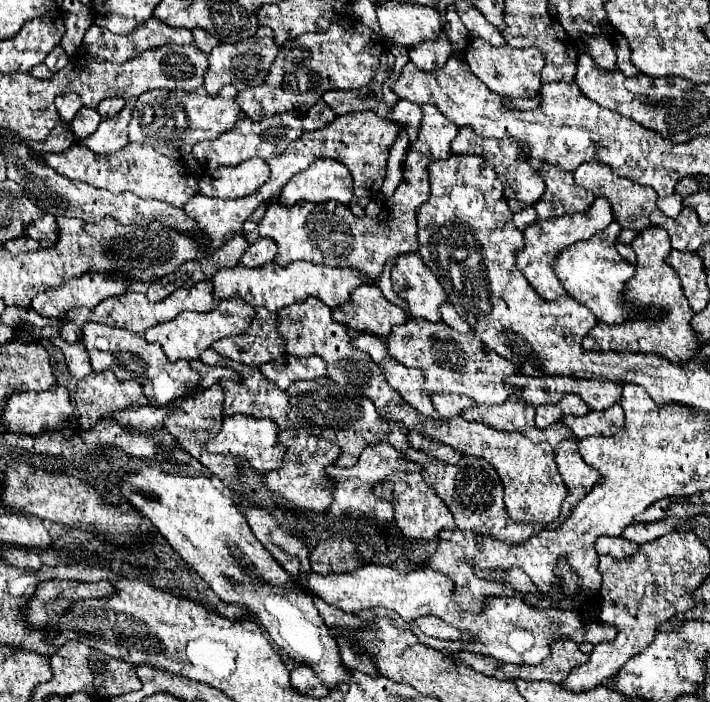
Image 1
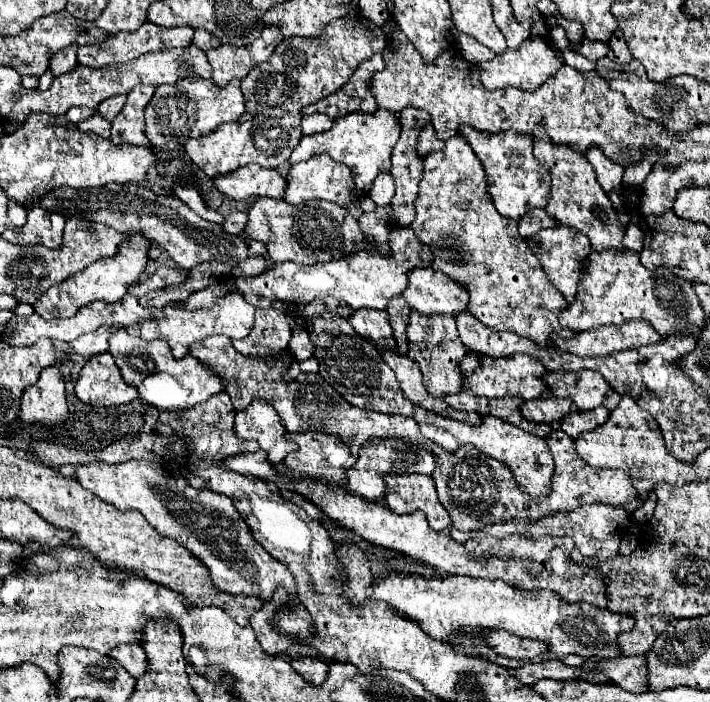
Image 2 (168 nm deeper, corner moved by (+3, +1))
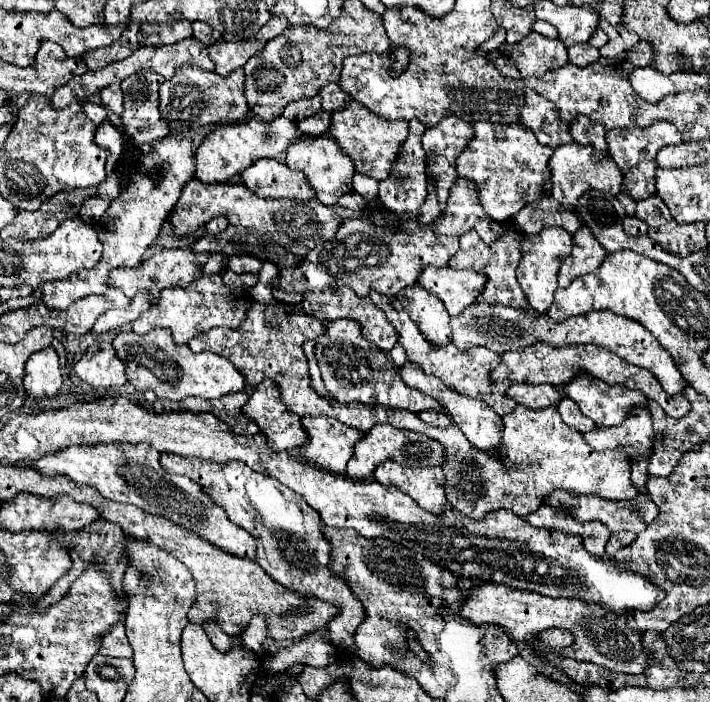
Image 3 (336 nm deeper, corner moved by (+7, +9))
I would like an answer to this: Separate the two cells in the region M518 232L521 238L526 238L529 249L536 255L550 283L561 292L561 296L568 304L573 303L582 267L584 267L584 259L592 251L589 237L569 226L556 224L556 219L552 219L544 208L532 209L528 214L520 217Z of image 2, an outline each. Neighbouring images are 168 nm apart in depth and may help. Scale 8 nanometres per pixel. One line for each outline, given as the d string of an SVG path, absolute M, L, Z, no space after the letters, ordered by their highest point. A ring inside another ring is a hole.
M544 208L532 209L518 220L518 232L521 238L533 238L539 231L553 226L556 226L556 219L552 219Z
M556 224L556 226L539 231L538 235L534 235L533 238L526 238L526 243L531 252L536 255L550 283L554 285L557 291L561 292L561 296L568 304L573 303L582 267L584 267L584 259L592 251L589 237L569 226Z

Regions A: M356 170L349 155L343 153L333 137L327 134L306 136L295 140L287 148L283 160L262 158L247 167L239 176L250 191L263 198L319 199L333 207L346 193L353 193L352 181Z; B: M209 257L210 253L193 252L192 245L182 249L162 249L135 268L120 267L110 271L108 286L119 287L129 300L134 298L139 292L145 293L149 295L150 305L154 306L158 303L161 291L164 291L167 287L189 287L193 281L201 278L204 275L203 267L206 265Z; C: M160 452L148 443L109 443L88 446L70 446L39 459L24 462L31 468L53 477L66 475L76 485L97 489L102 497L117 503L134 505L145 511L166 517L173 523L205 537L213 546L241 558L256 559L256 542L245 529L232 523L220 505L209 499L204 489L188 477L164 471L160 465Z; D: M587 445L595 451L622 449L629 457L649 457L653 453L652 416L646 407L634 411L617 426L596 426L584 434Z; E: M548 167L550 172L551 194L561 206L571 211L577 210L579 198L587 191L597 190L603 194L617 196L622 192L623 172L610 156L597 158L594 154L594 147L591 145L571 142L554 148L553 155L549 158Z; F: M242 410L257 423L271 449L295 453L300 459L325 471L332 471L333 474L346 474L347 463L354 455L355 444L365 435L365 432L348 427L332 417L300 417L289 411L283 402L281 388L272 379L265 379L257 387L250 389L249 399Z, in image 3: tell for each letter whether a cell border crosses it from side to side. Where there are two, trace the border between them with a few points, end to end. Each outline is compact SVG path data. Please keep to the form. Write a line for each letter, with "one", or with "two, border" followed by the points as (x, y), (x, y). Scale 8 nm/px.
A: two, border (284, 160), (290, 168), (299, 170), (304, 175), (316, 197)
B: one
C: one
D: one
E: one
F: two, border (302, 417), (300, 421), (307, 431), (308, 438), (295, 452)

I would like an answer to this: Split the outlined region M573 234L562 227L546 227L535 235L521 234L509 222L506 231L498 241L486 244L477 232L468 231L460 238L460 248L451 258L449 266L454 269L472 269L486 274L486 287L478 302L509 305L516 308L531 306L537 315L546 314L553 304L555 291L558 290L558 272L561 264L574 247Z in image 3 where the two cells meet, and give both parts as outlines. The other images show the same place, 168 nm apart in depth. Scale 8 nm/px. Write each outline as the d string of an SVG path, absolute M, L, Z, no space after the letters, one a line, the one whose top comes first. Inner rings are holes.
M509 222L503 236L493 244L486 244L474 230L468 231L460 238L460 248L451 258L449 266L454 269L472 269L486 274L486 287L481 292L481 296L478 296L478 302L509 305L516 308L528 306L528 301L516 276L516 269L521 259L520 236L520 231Z
M546 227L535 235L521 234L521 259L516 269L519 286L528 301L528 306L536 310L537 315L546 314L553 304L555 291L558 290L558 272L561 264L576 243L573 234L562 230L562 227Z

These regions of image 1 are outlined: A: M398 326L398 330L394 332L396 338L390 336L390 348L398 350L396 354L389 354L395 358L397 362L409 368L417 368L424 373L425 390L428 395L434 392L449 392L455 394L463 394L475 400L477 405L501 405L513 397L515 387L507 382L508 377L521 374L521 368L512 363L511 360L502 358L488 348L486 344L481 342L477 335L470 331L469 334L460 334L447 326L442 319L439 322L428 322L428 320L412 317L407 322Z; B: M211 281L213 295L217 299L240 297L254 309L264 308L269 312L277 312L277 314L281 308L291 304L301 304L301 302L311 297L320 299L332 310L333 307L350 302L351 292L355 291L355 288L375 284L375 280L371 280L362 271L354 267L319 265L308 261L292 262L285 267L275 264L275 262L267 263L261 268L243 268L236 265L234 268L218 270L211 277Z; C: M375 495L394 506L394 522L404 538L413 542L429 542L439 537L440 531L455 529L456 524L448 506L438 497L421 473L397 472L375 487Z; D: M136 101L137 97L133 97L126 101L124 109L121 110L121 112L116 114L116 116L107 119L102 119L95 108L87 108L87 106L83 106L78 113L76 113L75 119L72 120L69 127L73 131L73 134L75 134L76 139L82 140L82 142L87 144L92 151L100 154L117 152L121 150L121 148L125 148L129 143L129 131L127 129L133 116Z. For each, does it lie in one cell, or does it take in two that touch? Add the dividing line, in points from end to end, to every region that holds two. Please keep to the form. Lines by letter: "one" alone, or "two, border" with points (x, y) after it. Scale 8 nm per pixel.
A: one
B: one
C: one
D: two, border (102, 119), (94, 131), (82, 140)

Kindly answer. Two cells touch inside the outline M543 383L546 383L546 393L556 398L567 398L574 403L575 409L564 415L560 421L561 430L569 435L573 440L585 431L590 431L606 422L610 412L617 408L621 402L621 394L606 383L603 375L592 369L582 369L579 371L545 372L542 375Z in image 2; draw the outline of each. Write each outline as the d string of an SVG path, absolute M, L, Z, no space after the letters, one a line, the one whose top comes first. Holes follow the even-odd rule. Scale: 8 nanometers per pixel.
M592 369L579 371L545 372L546 393L556 398L567 398L579 411L591 411L606 406L609 412L621 402L621 394L606 383L603 375Z
M600 406L591 411L572 410L569 415L564 415L560 421L561 430L573 440L585 431L590 431L606 422L610 412L606 406Z

